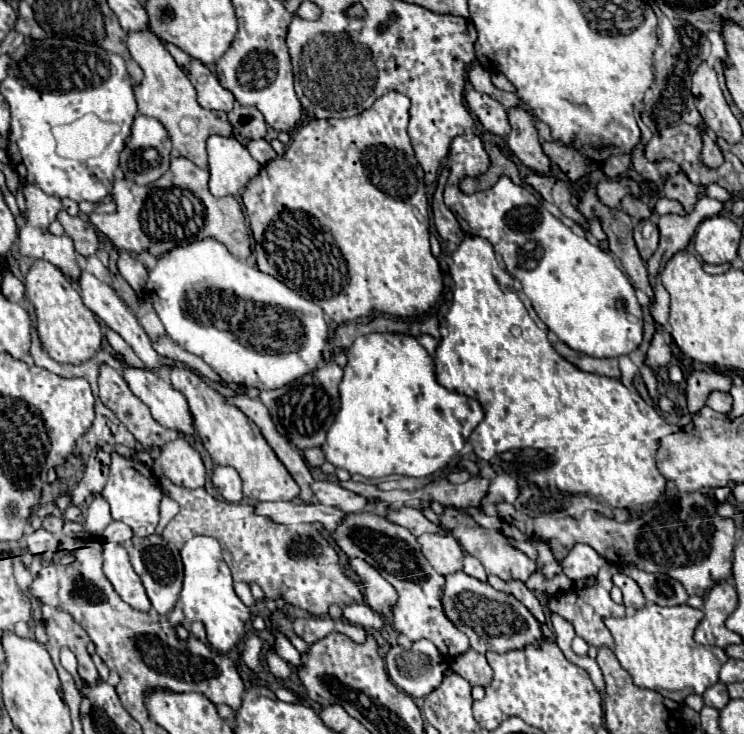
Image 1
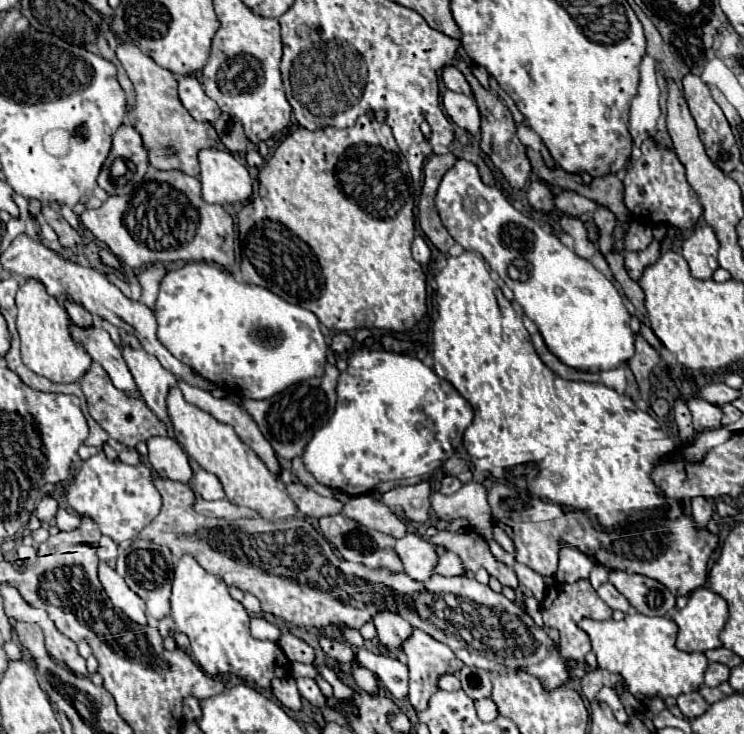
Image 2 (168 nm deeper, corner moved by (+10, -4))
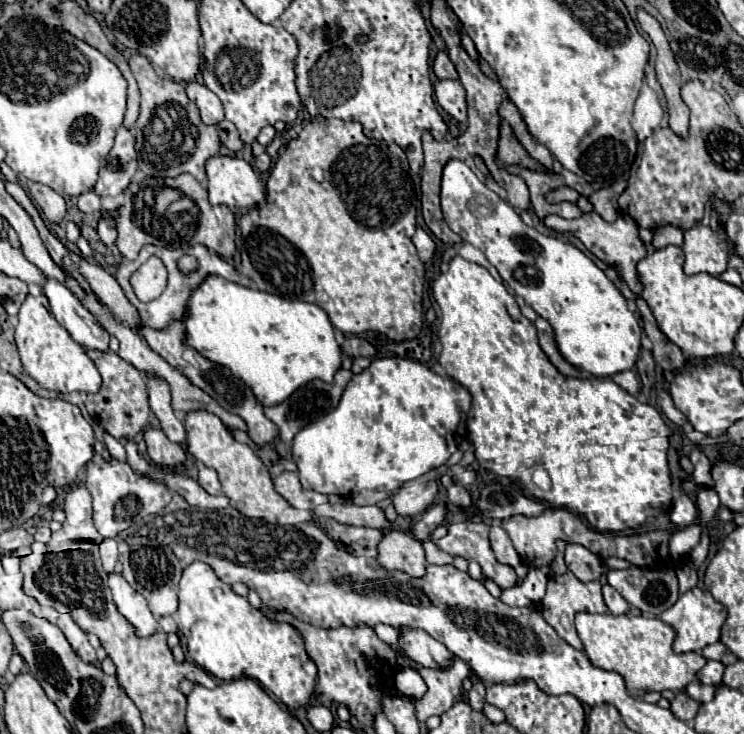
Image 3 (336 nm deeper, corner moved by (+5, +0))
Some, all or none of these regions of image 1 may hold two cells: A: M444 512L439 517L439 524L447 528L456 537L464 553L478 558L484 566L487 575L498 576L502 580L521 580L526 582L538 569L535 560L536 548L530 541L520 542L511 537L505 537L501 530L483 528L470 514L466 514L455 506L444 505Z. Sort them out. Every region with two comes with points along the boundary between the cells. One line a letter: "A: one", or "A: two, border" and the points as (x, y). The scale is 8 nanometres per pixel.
A: two, border (506, 537), (511, 545), (524, 552), (534, 561)

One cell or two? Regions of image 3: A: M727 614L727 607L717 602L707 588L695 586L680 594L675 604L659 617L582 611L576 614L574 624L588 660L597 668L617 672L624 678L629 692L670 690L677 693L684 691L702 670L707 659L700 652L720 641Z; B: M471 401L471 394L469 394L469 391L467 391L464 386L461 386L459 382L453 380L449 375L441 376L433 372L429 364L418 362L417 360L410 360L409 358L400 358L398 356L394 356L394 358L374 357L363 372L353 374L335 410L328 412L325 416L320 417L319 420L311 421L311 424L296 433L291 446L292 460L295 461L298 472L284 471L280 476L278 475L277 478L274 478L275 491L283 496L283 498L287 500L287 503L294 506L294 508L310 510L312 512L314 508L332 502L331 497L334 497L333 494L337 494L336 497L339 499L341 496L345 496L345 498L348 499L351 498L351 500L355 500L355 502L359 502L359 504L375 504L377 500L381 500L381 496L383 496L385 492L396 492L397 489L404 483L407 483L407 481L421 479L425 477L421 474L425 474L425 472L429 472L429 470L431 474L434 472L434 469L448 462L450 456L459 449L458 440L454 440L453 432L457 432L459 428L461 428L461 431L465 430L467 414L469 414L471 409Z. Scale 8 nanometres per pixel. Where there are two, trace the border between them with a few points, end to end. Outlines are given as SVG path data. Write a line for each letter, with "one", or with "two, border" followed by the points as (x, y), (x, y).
A: two, border (658, 619), (667, 623), (674, 630), (675, 636), (671, 647), (674, 651), (699, 652)
B: two, border (297, 472), (299, 482), (305, 488), (331, 496)

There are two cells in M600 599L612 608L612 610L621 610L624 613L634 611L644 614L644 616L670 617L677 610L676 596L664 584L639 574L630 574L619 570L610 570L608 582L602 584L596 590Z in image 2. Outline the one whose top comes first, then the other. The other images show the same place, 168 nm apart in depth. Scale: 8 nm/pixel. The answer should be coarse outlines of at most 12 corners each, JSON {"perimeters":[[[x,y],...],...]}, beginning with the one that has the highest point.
{"perimeters":[[[610,570],[608,582],[644,616],[670,617],[676,596],[639,574]],[[610,582],[596,590],[600,599],[624,613],[632,612],[628,600]]]}

